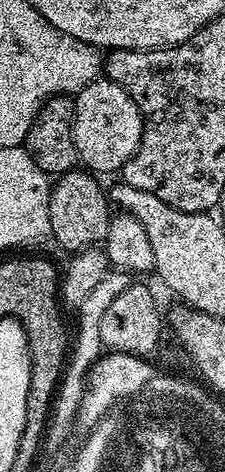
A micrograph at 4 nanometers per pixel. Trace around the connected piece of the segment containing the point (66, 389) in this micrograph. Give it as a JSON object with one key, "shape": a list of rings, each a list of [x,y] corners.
{"shape":[[[108,270],[105,277],[101,277],[101,282],[93,288],[93,293],[85,297],[77,305],[79,311],[79,332],[74,332],[73,346],[69,351],[69,358],[65,364],[65,370],[62,372],[61,382],[58,384],[57,394],[53,400],[53,414],[49,419],[49,435],[59,441],[66,440],[72,430],[72,423],[75,421],[75,415],[78,413],[78,407],[81,405],[85,384],[91,367],[100,359],[101,352],[104,350],[101,341],[101,317],[105,314],[105,309],[129,285],[129,275],[125,271]]]}

